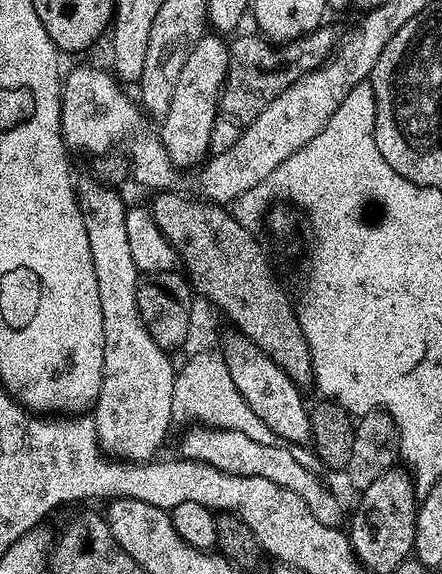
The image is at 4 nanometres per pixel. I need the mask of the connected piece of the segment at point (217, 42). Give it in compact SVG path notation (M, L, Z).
M203 34L196 46L192 46L184 62L184 70L180 70L176 94L172 94L172 106L168 106L168 114L160 120L162 144L168 150L168 158L172 158L172 162L177 164L179 169L193 169L207 159L212 138L212 122L216 122L220 114L229 53L227 41L221 35Z

